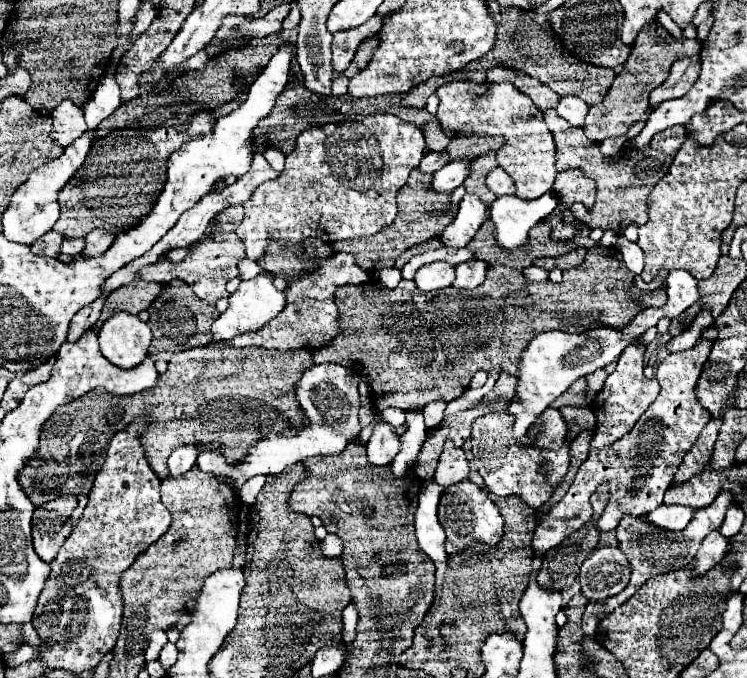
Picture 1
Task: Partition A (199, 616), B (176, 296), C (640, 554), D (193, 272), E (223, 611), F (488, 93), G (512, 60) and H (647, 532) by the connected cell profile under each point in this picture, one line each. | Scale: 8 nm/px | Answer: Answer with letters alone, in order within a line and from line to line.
A E
B
C H
D
F
G

